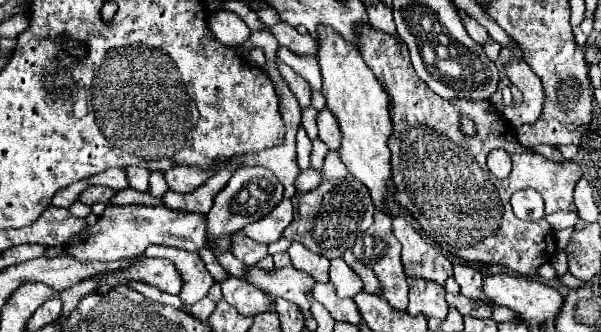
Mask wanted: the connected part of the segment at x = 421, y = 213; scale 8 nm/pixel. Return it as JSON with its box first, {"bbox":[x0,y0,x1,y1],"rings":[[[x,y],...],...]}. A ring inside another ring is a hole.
{"bbox":[358,29,582,277],"rings":[[[376,29],[364,31],[358,49],[390,97],[394,133],[388,147],[392,153],[392,181],[398,189],[396,201],[414,215],[426,237],[460,261],[498,263],[520,275],[534,277],[556,253],[554,231],[546,219],[518,219],[512,213],[510,197],[530,187],[542,195],[546,215],[560,209],[576,209],[572,193],[576,181],[582,177],[580,167],[572,161],[548,163],[542,155],[522,147],[516,141],[514,127],[490,101],[442,99],[436,95],[418,79],[404,43],[388,33]],[[460,115],[468,115],[474,121],[476,135],[468,137],[460,131]],[[496,147],[508,151],[512,157],[512,173],[506,179],[496,179],[486,165],[488,153]]]}

